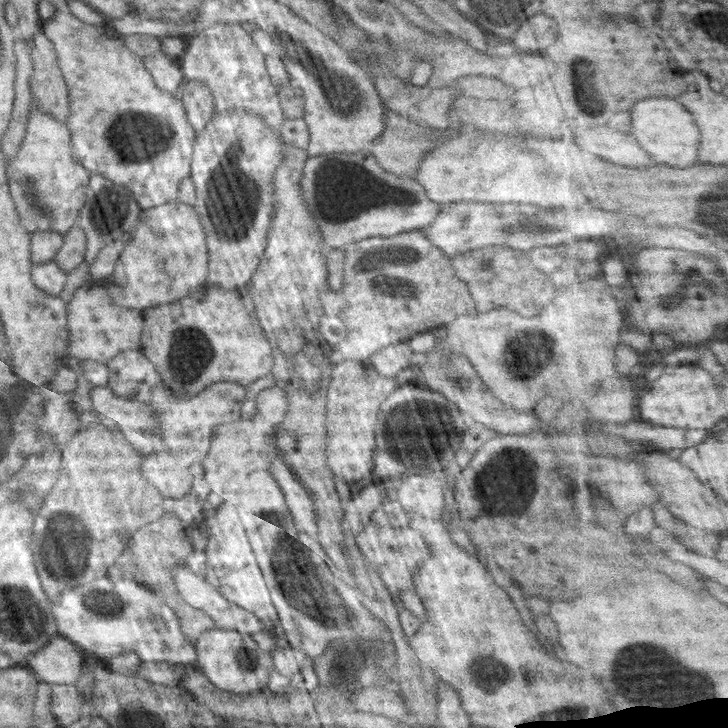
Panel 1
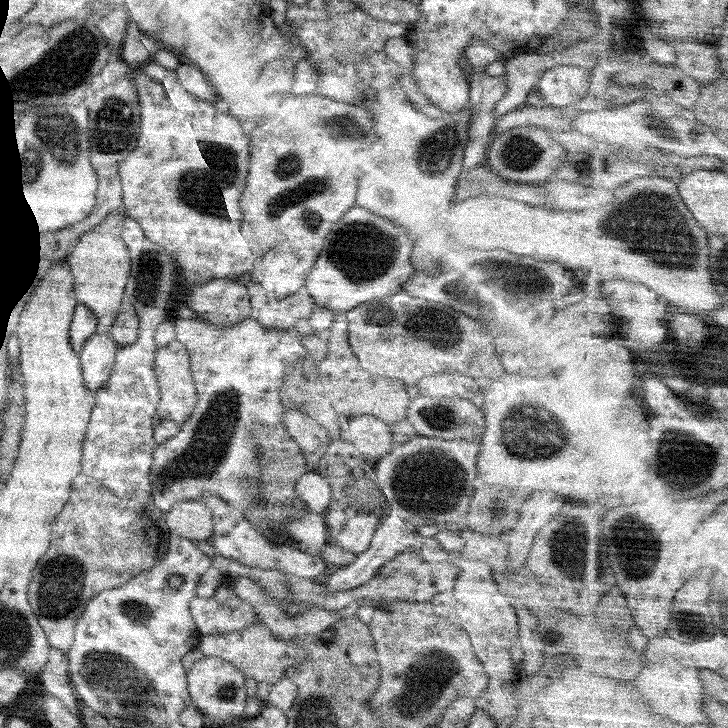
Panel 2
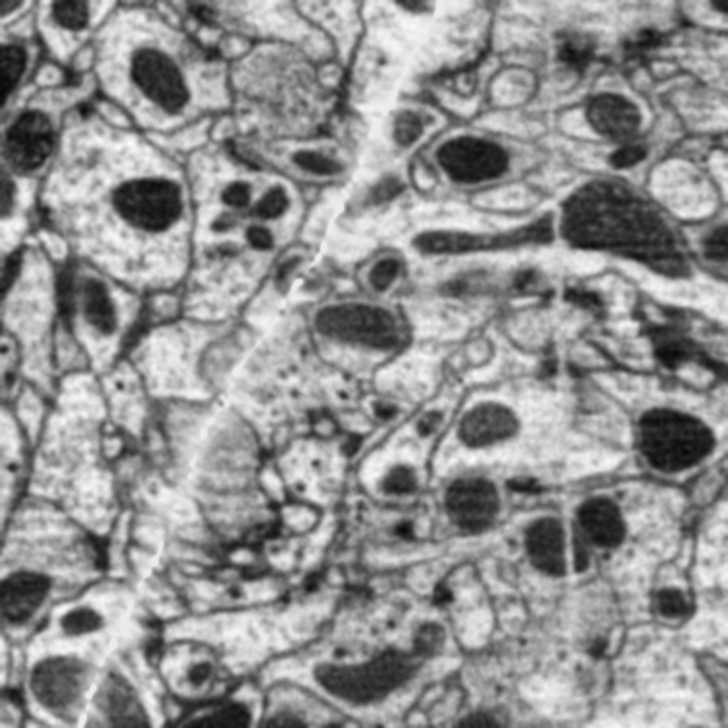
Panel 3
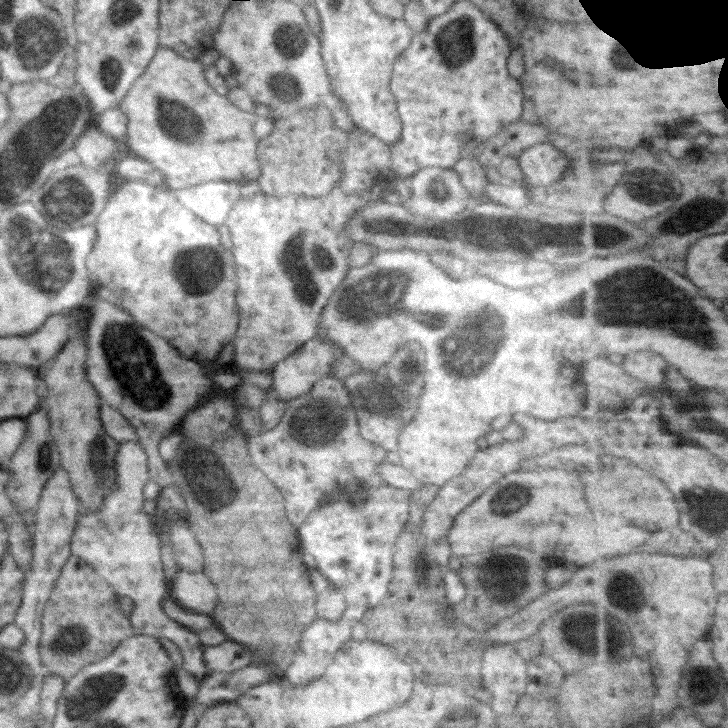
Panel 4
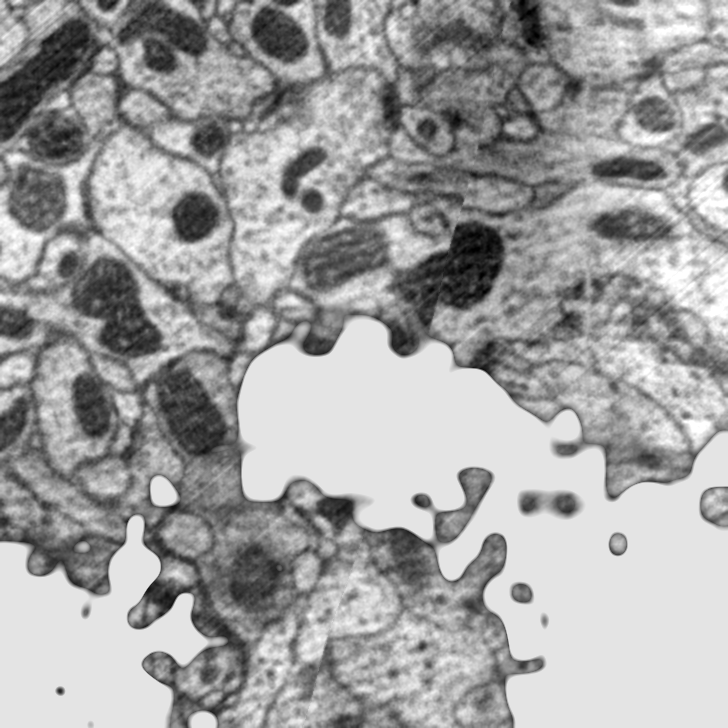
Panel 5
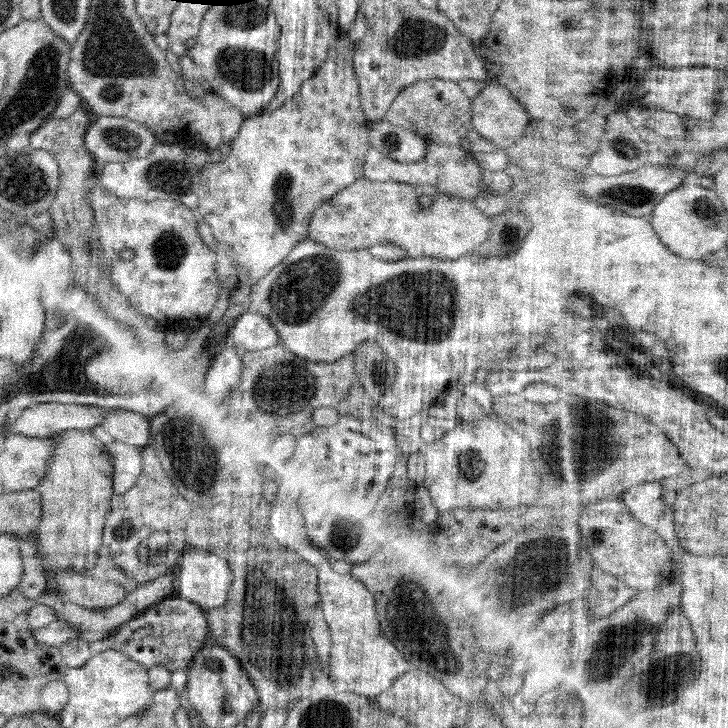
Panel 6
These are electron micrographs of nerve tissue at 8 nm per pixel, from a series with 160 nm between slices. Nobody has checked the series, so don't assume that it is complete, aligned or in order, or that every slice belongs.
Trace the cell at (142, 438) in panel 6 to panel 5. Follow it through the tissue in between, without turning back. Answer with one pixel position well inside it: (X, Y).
(113, 373)

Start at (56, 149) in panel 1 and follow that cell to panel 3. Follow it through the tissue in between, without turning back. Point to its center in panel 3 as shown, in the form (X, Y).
(28, 309)

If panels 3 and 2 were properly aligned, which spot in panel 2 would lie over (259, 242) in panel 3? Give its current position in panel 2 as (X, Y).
(317, 217)

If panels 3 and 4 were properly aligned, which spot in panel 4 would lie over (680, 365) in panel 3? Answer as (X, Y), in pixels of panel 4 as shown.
(713, 442)

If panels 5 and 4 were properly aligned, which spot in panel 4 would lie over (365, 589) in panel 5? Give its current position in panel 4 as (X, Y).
(380, 671)

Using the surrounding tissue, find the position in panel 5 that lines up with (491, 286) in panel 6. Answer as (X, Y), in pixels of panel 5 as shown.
(521, 248)

